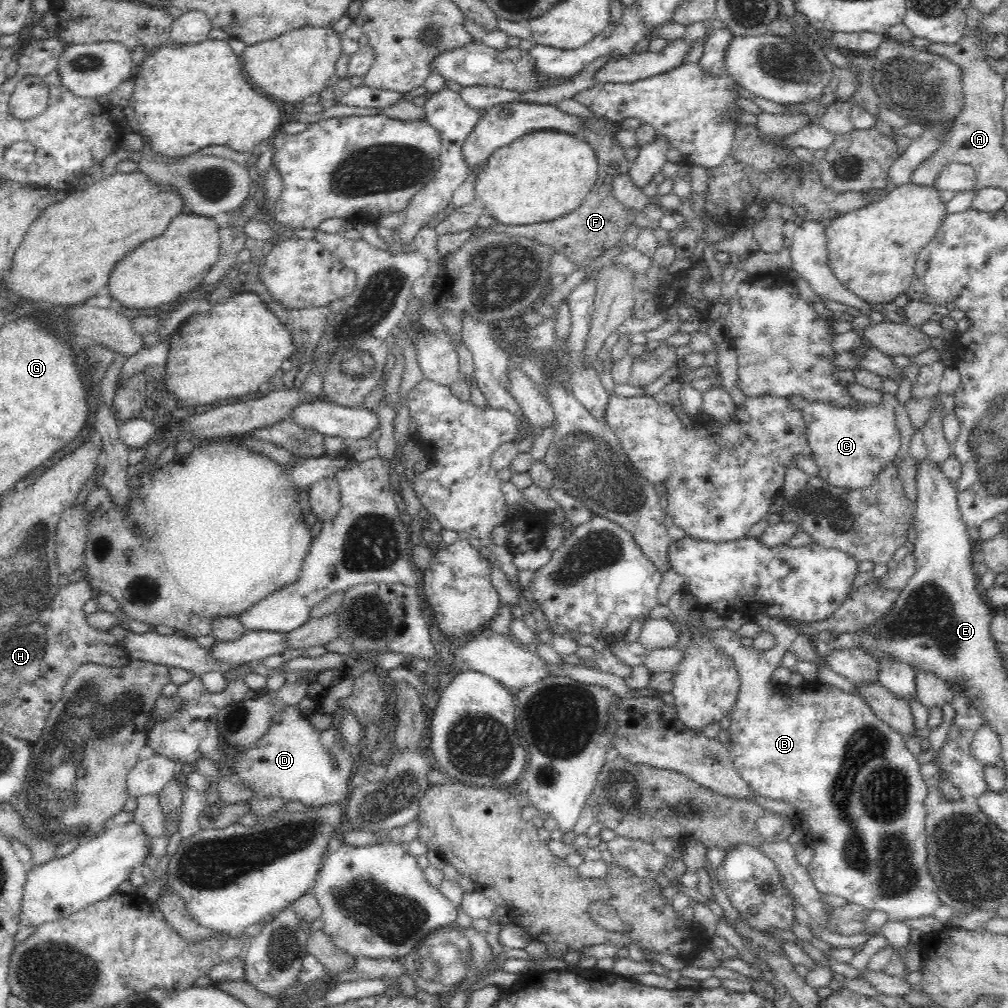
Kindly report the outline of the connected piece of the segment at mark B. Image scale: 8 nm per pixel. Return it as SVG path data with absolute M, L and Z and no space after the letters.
M764 612L757 613L751 622L762 626L763 631L773 633L776 637L776 644L772 650L761 651L756 650L753 646L745 647L742 645L742 636L728 630L726 627L713 629L711 632L713 643L721 652L725 652L728 656L733 658L740 677L740 688L738 688L736 694L736 702L734 702L734 706L732 706L732 710L729 712L731 722L727 728L729 735L727 748L735 770L739 772L739 776L751 787L753 793L756 795L794 806L798 814L802 814L804 822L806 822L808 828L810 828L810 832L806 832L806 836L804 836L806 844L820 844L820 846L826 847L812 848L812 850L814 850L814 858L812 858L812 862L806 866L806 872L810 875L814 887L822 894L836 894L836 896L841 896L848 903L858 904L870 911L875 909L883 911L888 914L889 921L902 921L926 916L933 917L935 911L941 906L941 903L940 899L938 899L938 891L934 889L936 885L934 885L934 881L932 881L932 876L928 875L928 867L926 867L926 810L924 802L930 789L926 787L925 781L920 775L920 765L916 761L916 757L906 749L902 735L890 725L876 718L876 715L872 713L872 709L868 708L868 703L866 703L860 695L844 692L835 686L820 682L808 683L808 690L800 690L800 687L788 687L788 690L772 688L772 684L770 684L772 678L770 678L770 676L772 676L776 664L780 662L782 654L784 654L784 652L790 648L792 642L796 640L798 633L794 627L776 621L770 618L768 614L764 614Z

